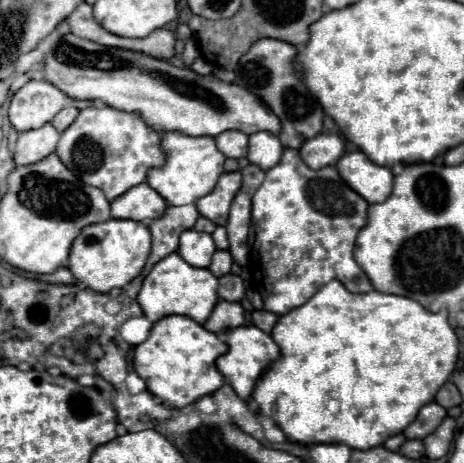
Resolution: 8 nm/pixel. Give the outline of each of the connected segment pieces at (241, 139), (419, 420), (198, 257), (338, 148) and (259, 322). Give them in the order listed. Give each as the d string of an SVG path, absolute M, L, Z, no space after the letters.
M228 130L222 132L220 136L214 138L218 150L226 156L226 158L242 158L246 156L248 150L248 136L244 132L236 132L236 130Z
M430 402L418 412L416 420L404 430L404 436L422 440L424 436L428 436L430 432L434 432L438 428L438 424L444 420L444 416L446 416L446 410L440 404Z
M188 230L180 236L180 248L178 254L196 268L206 268L212 260L212 254L216 252L216 246L212 242L212 236L198 230Z
M318 134L312 140L306 140L298 152L308 168L324 168L336 164L344 154L344 142L338 134Z
M254 310L254 312L252 312L252 322L254 322L254 326L258 326L262 332L270 332L272 326L276 324L276 320L278 320L278 316L272 314L272 312L268 312L268 310Z

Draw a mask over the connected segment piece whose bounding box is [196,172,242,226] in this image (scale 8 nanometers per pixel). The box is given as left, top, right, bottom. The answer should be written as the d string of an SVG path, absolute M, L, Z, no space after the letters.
M224 172L224 174L218 178L216 188L214 188L208 196L204 196L204 198L200 198L200 200L196 202L198 212L200 212L204 218L212 220L214 224L224 226L226 220L228 220L230 204L232 204L232 200L234 200L240 184L242 184L242 174L240 174L240 172Z

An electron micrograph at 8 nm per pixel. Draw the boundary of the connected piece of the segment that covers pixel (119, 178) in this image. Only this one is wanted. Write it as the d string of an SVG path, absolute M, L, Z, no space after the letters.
M110 106L80 110L78 118L62 132L56 154L70 172L80 176L84 184L100 188L108 200L114 200L132 186L144 182L148 168L162 166L166 160L160 150L160 134L154 128L146 126L140 116Z

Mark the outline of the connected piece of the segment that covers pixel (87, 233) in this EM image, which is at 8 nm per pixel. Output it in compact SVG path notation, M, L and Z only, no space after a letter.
M110 218L106 222L86 226L72 246L68 270L74 278L94 292L110 292L112 288L122 288L142 272L150 254L150 232L144 222Z

